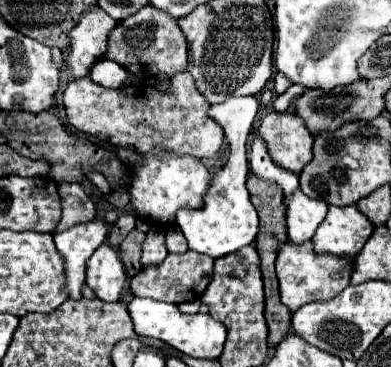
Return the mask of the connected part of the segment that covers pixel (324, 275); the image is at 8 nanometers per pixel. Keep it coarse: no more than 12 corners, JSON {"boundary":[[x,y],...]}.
{"boundary":[[311,242],[278,251],[280,298],[291,312],[335,298],[353,260],[317,256]]}

